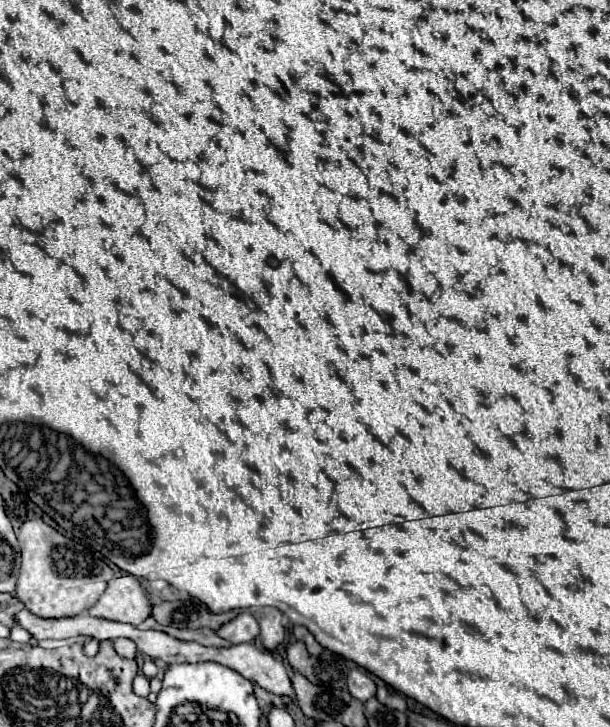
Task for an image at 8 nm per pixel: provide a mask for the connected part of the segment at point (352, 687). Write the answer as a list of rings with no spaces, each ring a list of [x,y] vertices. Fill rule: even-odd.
[[[353,668],[347,678],[349,694],[361,702],[367,702],[369,698],[375,696],[375,682],[369,678],[369,674],[361,668]]]

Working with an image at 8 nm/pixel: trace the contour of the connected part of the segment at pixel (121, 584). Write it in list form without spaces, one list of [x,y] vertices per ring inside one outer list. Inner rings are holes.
[[[125,574],[109,580],[107,590],[99,598],[99,602],[89,610],[89,614],[105,620],[139,626],[151,614],[151,606],[139,580],[131,574]]]

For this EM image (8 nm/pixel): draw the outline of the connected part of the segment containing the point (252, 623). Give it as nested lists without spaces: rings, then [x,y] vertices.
[[[241,612],[237,618],[233,618],[231,622],[223,624],[217,630],[217,636],[225,638],[229,644],[253,642],[259,636],[259,624],[249,612]]]

